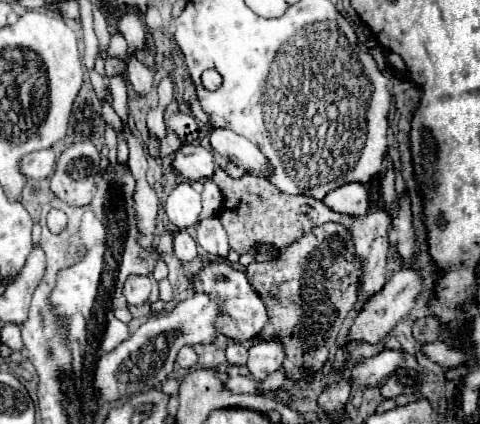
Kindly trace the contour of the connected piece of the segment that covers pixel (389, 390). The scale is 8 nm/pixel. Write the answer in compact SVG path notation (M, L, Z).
M393 374L391 378L387 378L387 382L385 382L383 388L381 388L383 398L397 398L397 396L403 394L403 392L405 392L405 388L403 388L403 384L399 382L399 376L397 376L397 374Z

